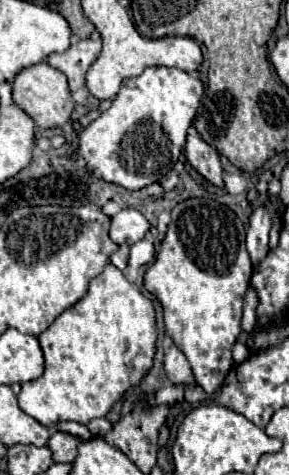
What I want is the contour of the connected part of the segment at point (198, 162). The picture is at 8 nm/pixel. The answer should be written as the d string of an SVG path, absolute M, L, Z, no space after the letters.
M197 133L187 135L185 155L191 167L197 169L207 181L223 187L223 169L219 163L219 153L209 143L205 143Z

